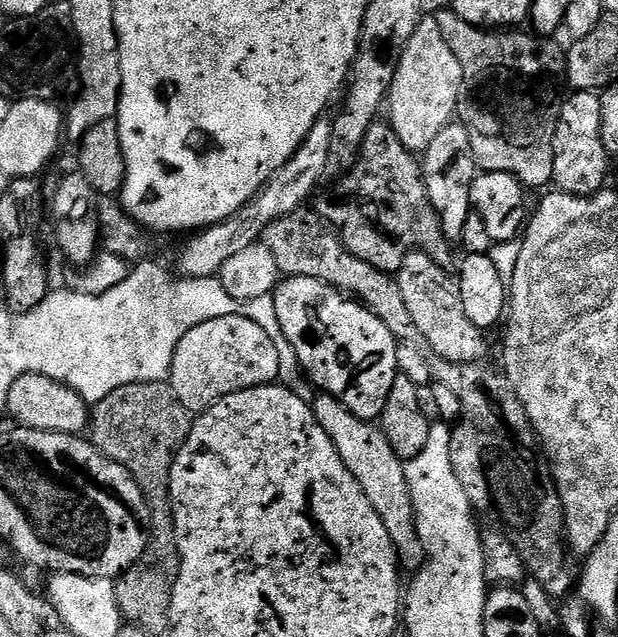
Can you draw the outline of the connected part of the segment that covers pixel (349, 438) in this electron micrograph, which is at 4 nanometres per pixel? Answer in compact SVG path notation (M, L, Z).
M321 392L314 397L311 405L319 428L327 432L343 464L347 464L359 488L363 488L367 500L371 500L371 508L379 512L379 520L383 520L383 528L387 528L387 536L391 536L391 544L397 549L398 563L402 567L420 567L423 561L423 551L413 520L413 501L407 484L403 459L397 455L395 448L391 448L380 425L365 422L359 416L355 416L339 399Z

